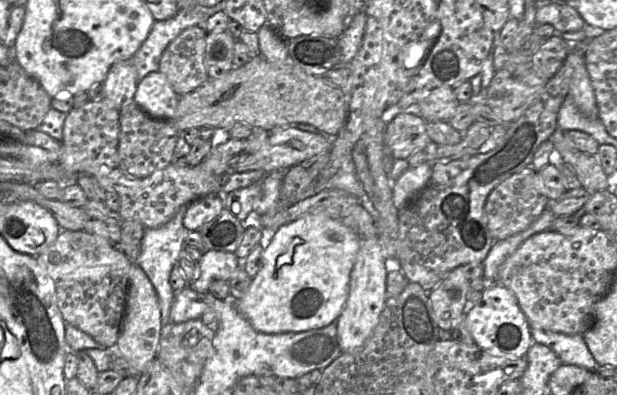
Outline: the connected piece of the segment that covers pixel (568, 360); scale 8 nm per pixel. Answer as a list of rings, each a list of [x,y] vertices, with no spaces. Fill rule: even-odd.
[[[531,328],[533,342],[550,348],[562,364],[574,365],[591,372],[598,371],[600,365],[593,358],[583,335],[567,335],[540,328]]]

